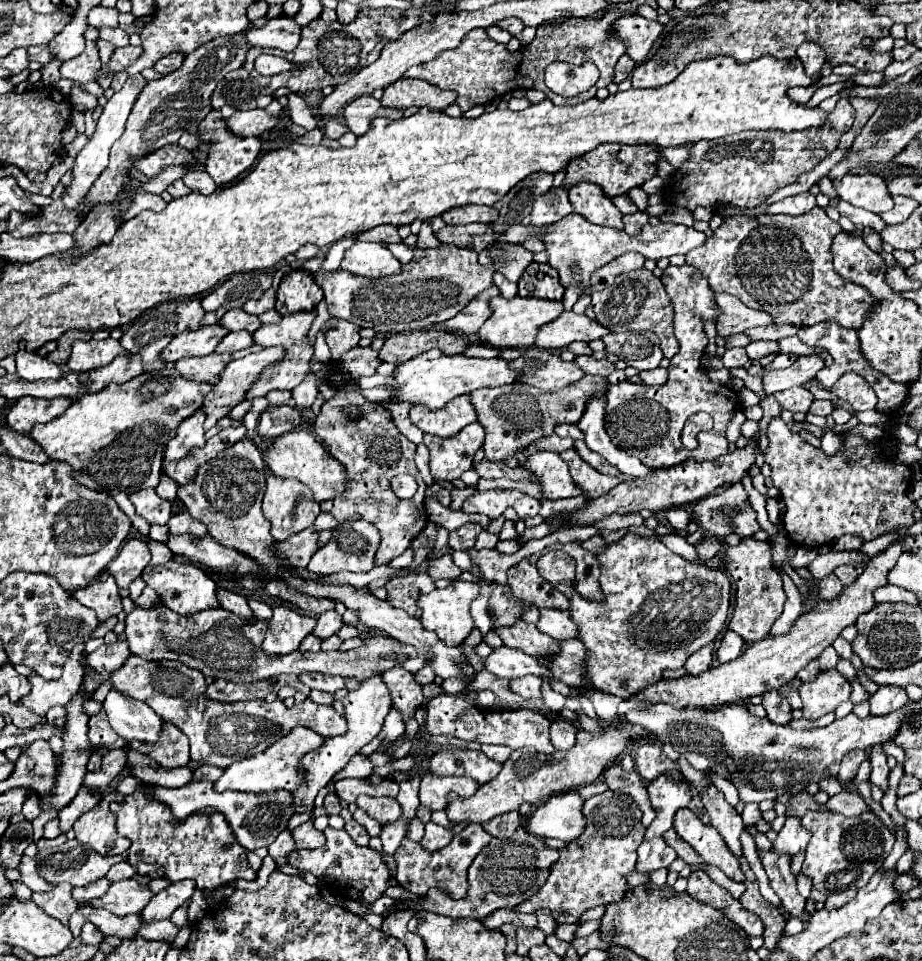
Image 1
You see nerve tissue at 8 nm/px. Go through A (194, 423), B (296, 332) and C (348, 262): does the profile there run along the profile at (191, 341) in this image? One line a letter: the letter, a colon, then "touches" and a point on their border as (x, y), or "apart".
A: apart
B: apart
C: apart

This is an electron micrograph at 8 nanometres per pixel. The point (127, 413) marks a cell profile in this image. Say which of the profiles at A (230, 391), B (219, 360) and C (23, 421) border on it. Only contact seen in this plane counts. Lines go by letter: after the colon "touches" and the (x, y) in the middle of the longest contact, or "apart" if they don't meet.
A: touches (205, 396)
B: touches (190, 379)
C: touches (49, 421)

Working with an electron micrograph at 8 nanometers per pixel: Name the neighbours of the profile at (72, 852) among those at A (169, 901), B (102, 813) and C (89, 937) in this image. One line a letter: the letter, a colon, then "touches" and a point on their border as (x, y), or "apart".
A: apart
B: touches (97, 851)
C: apart

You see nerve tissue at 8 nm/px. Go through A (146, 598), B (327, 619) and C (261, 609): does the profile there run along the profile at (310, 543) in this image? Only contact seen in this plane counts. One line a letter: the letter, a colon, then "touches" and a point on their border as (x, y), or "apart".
A: apart
B: apart
C: apart

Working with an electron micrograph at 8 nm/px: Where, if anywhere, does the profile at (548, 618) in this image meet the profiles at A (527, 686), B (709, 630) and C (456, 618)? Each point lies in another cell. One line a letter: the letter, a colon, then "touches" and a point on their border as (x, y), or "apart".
A: apart
B: touches (574, 623)
C: apart

